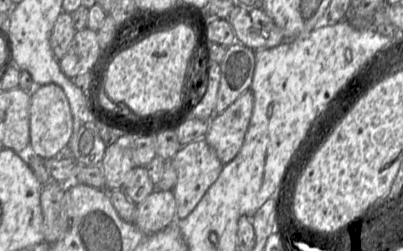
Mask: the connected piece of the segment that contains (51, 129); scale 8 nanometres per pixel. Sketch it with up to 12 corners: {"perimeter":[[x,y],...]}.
{"perimeter":[[36,86],[29,152],[50,159],[65,149],[73,118],[63,89]]}

